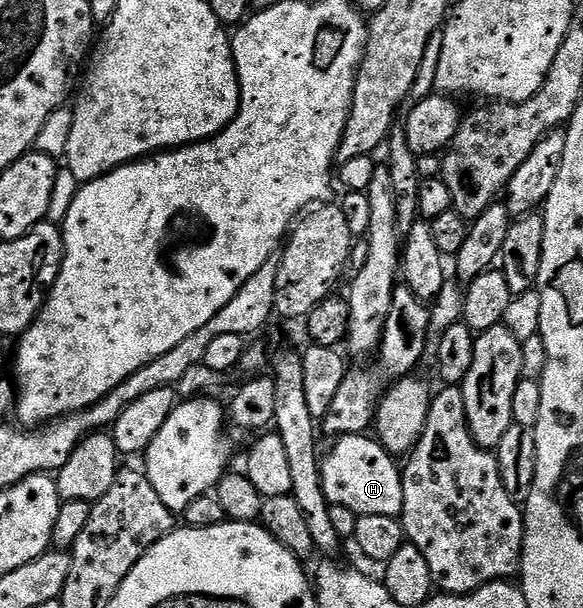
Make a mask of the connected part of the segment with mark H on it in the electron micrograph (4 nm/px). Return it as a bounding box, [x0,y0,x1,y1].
[322,433,403,516]

